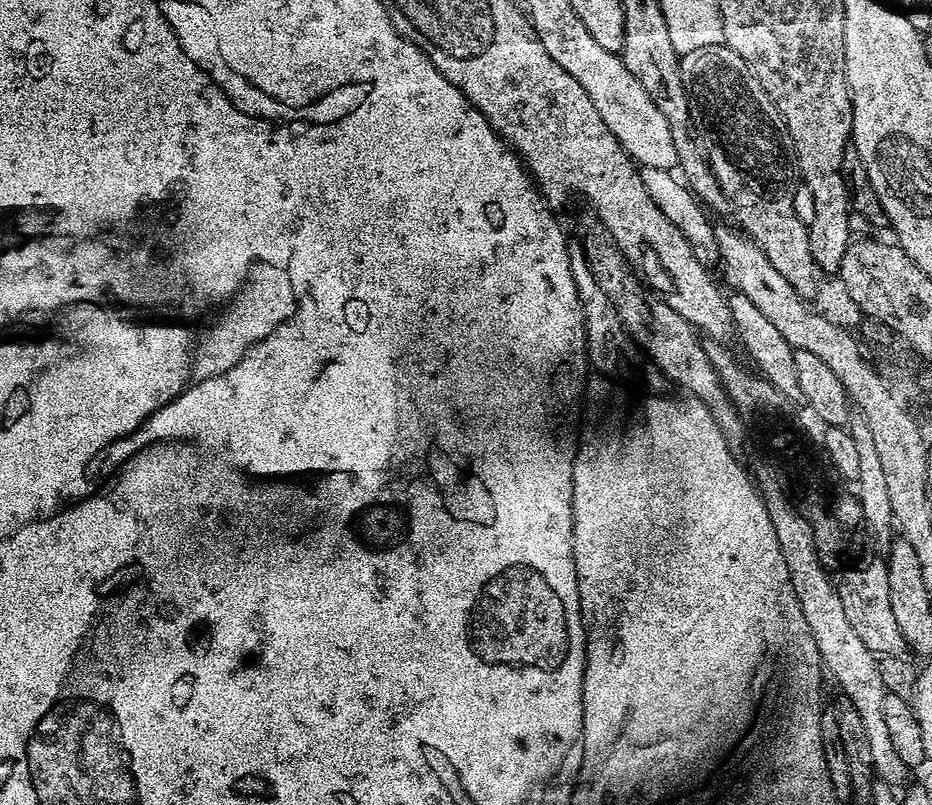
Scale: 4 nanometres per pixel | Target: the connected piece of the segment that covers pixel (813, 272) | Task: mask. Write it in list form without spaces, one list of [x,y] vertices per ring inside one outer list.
[[[725,43],[705,46],[681,55],[680,73],[688,91],[689,117],[698,125],[703,151],[722,186],[725,201],[731,207],[732,204],[736,207],[735,223],[751,236],[766,258],[770,258],[770,263],[782,274],[782,278],[794,286],[796,293],[812,302],[818,294],[822,276],[810,254],[808,225],[802,222],[802,218],[798,218],[794,210],[794,194],[798,187],[796,151],[782,114],[774,106],[770,94],[762,90],[760,81],[752,75],[748,63],[738,58],[738,54],[734,54],[734,50],[730,50]]]

